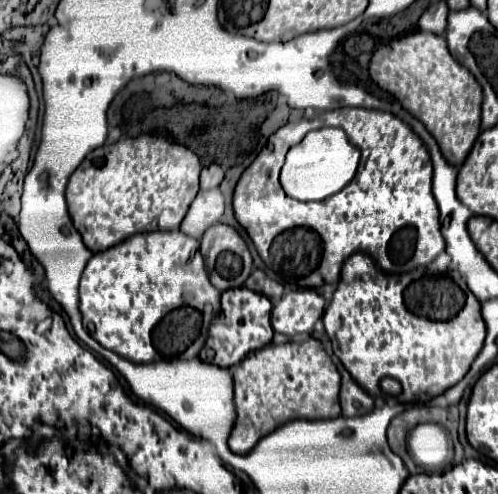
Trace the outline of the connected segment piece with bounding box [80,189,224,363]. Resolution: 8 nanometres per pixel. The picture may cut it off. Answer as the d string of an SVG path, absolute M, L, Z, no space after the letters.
M220 189L200 191L180 229L136 233L110 249L94 253L80 281L80 311L90 337L134 363L162 361L162 353L158 353L158 325L170 313L178 313L178 317L194 313L186 333L182 333L182 341L192 345L206 321L220 311L220 291L208 281L198 239L210 225L220 221L222 213L224 197Z

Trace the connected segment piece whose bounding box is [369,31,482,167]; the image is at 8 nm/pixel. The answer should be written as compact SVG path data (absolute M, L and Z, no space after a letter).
M416 31L384 42L372 54L369 74L374 83L382 85L382 90L394 95L404 109L426 125L450 165L460 167L464 163L480 133L482 87L466 67L454 61L444 37Z

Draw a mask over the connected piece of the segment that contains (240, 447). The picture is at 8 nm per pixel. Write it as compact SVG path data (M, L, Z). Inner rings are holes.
M314 337L302 343L266 345L242 359L232 369L232 377L238 419L228 445L234 453L248 453L264 435L292 419L332 419L340 415L340 373Z

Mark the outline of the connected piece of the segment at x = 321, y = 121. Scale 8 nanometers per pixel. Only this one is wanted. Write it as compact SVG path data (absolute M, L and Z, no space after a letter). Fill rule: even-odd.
M340 107L278 129L242 173L234 191L234 213L262 261L284 281L300 287L336 283L342 263L352 253L374 257L378 267L388 273L404 273L428 265L444 251L438 207L432 195L430 155L406 123L378 109ZM316 127L344 129L362 157L356 177L340 193L324 201L302 203L284 193L278 175L288 149Z

